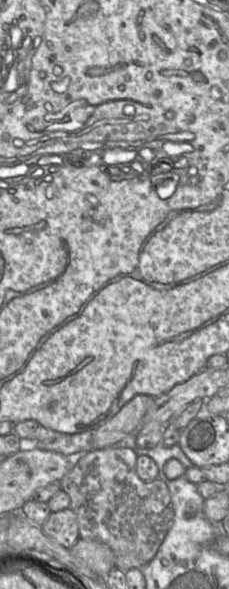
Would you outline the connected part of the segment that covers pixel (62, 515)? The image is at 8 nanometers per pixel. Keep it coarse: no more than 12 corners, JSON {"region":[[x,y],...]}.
{"region":[[70,507],[51,512],[41,528],[67,549],[80,538]]}

